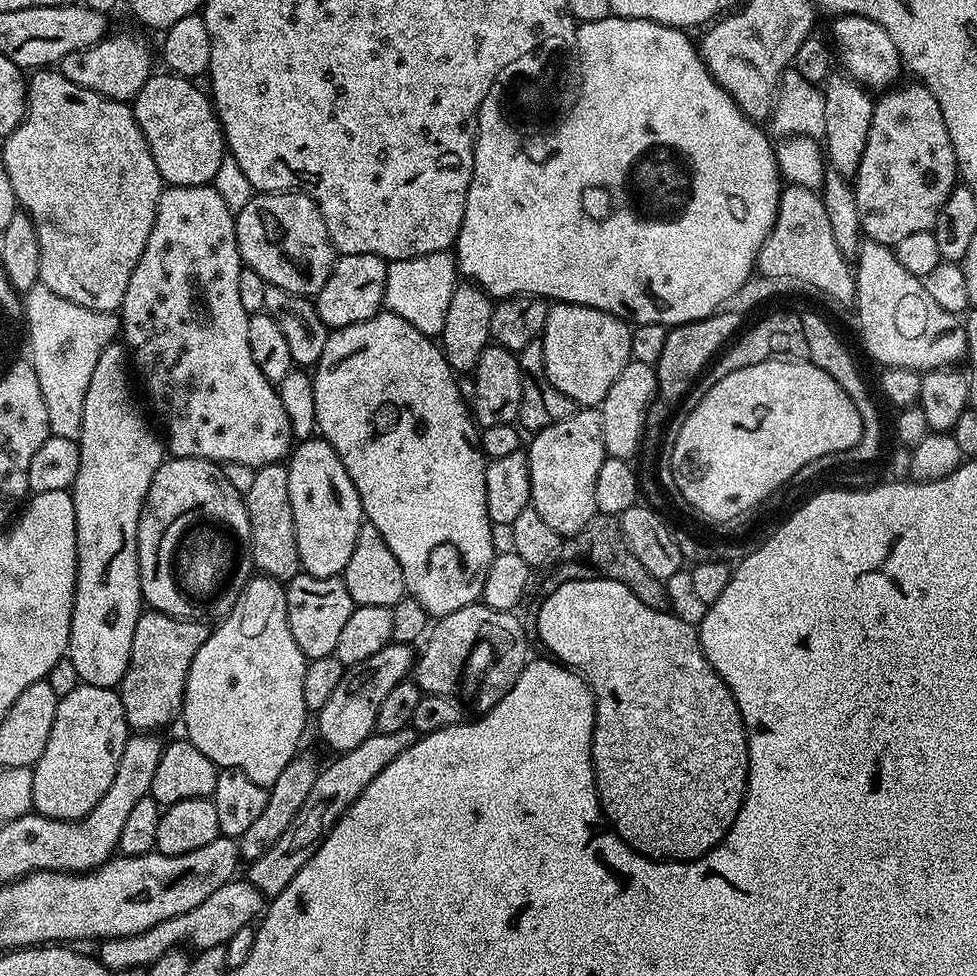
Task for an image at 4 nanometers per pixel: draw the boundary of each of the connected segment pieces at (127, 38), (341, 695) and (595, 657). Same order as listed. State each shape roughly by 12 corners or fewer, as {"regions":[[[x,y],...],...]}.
{"regions":[[[115,32],[58,71],[111,100],[131,102],[154,75],[152,48]],[[407,644],[351,665],[314,720],[333,748],[373,735],[378,706],[414,668]],[[617,580],[536,632],[596,697],[629,848],[683,862],[744,802],[748,734],[697,629]]]}

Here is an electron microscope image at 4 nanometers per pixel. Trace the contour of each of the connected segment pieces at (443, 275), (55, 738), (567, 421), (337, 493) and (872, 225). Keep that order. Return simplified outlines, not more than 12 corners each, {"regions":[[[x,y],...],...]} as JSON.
{"regions":[[[451,251],[393,260],[383,307],[436,338],[457,283]],[[116,688],[59,697],[33,809],[80,820],[130,729]],[[599,407],[526,444],[530,506],[562,538],[597,515]],[[323,438],[286,467],[301,569],[340,576],[365,519]],[[919,82],[875,97],[854,177],[861,233],[931,232],[958,184]]]}

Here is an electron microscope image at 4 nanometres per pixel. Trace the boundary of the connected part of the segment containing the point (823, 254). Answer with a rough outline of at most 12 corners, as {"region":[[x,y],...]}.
{"region":[[785,187],[755,271],[856,298],[823,199]]}

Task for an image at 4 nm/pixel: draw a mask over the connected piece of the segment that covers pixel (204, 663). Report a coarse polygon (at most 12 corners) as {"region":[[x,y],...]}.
{"region":[[253,575],[184,687],[186,739],[271,786],[310,724],[285,585]]}

